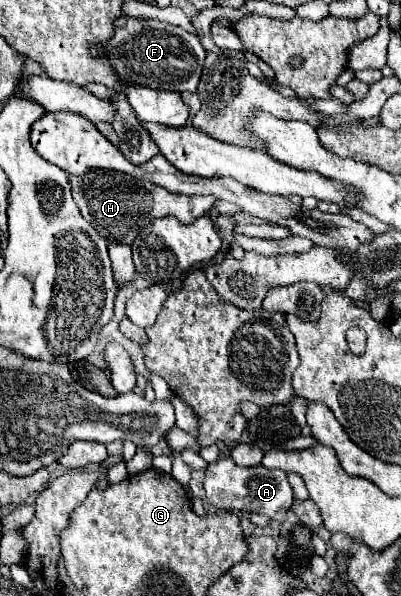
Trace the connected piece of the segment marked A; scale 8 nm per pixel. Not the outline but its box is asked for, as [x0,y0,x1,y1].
[204,457,292,521]

